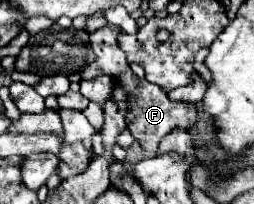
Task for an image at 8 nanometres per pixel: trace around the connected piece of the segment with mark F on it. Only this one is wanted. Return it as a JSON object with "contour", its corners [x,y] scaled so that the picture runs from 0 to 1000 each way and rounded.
{"contour":[[[421,118],[413,137],[358,167],[358,235],[374,245],[382,294],[319,353],[319,382],[366,392],[382,373],[437,373],[445,412],[453,412],[445,490],[453,490],[461,529],[492,539],[484,569],[492,569],[500,627],[516,637],[531,686],[547,686],[563,706],[563,725],[618,735],[626,676],[657,667],[689,627],[713,627],[705,608],[768,608],[776,598],[776,529],[768,529],[768,510],[744,510],[744,500],[681,500],[657,480],[657,461],[626,422],[587,412],[579,392],[531,382],[531,363],[516,353],[516,333],[500,314],[500,284],[484,275],[476,235],[461,225],[469,157],[476,157],[476,137]]]}

